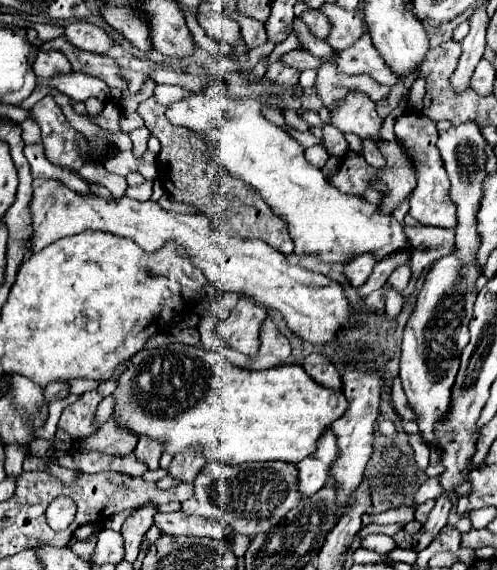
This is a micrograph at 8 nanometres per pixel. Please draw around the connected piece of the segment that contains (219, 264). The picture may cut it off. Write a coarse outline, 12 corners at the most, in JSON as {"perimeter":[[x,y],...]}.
{"perimeter":[[32,183],[31,252],[103,230],[167,240],[219,292],[279,310],[311,344],[351,320],[343,286],[203,214]]}

